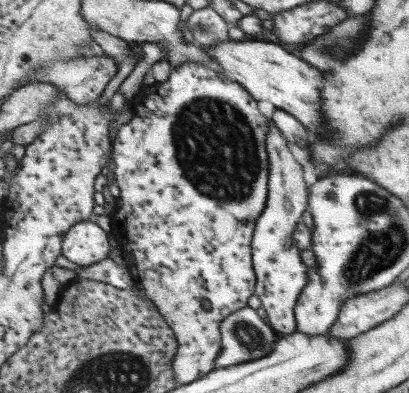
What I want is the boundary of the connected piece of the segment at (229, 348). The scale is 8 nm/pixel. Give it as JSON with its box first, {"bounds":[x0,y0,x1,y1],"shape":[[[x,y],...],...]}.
{"bounds":[216,306,280,368],"shape":[[[249,306],[224,319],[220,330],[222,330],[223,352],[217,359],[216,368],[259,360],[273,352],[274,347],[276,347],[276,341],[280,336],[266,320],[262,320],[258,316],[256,309]]]}

